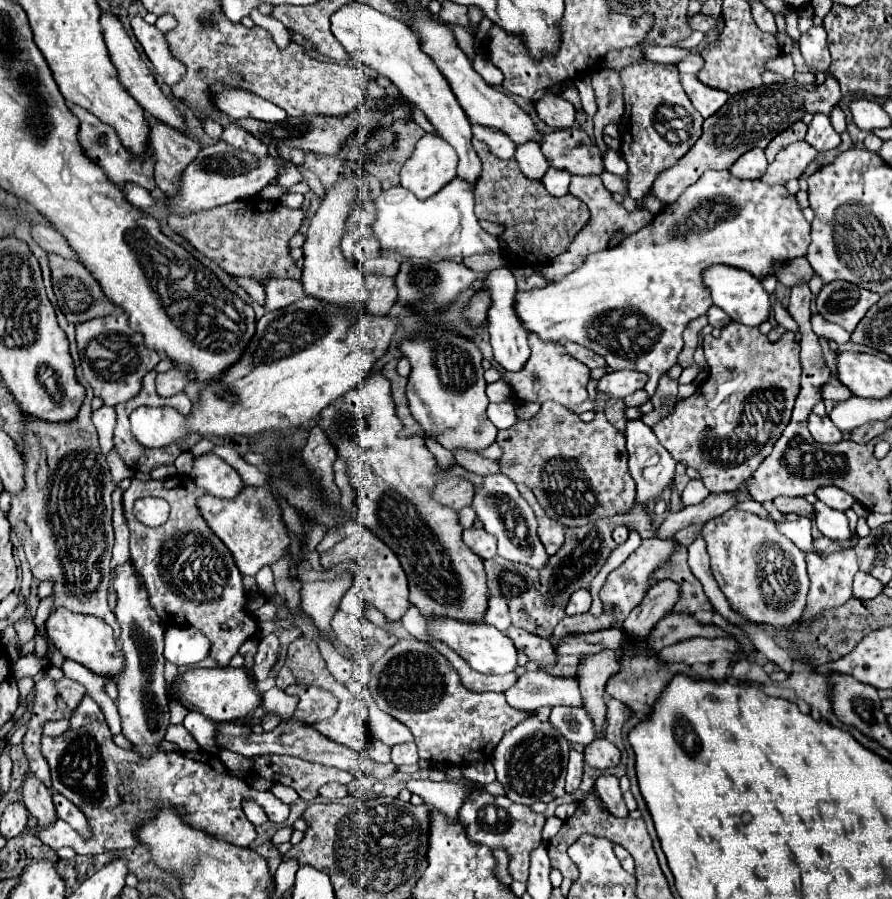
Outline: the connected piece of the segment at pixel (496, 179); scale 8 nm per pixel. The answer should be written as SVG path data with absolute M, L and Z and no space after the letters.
M475 137L471 143L479 159L483 161L483 175L475 187L475 215L479 219L499 221L505 225L501 241L505 257L511 261L511 265L541 265L565 253L577 231L589 219L587 205L573 195L549 195L541 181L525 179L525 175L521 175L521 169L517 167L515 159L501 161L493 157Z

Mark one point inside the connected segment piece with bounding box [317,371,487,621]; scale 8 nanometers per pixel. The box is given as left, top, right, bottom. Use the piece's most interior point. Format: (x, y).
(392, 474)

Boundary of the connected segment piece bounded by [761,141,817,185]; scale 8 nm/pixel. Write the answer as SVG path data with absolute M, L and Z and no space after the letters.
M799 141L799 143L791 143L789 147L781 149L775 157L775 161L767 167L765 175L761 177L765 183L769 185L785 185L789 179L797 179L805 167L815 159L817 151L813 151L813 147L809 147L809 143Z

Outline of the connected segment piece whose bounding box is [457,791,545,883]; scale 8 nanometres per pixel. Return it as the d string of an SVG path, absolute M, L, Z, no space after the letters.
M479 791L469 795L457 819L465 827L465 835L473 843L487 845L489 849L505 849L509 855L509 875L513 877L513 881L527 881L529 855L541 843L541 829L545 825L543 813L535 813L527 805L511 803L507 797L495 797L487 791Z

